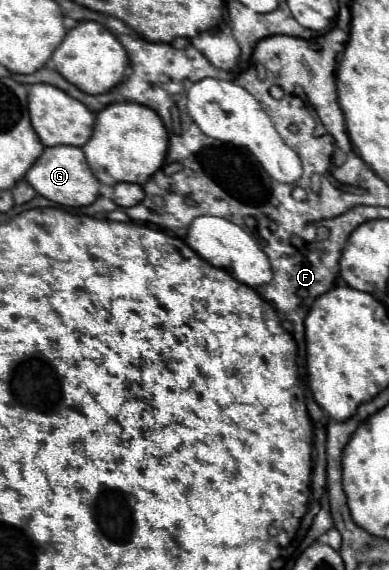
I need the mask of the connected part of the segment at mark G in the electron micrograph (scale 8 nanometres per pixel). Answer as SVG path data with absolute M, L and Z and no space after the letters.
M51 146L37 158L37 162L27 170L25 180L47 200L57 202L61 206L79 208L89 206L99 196L99 180L91 172L85 154L77 146Z

